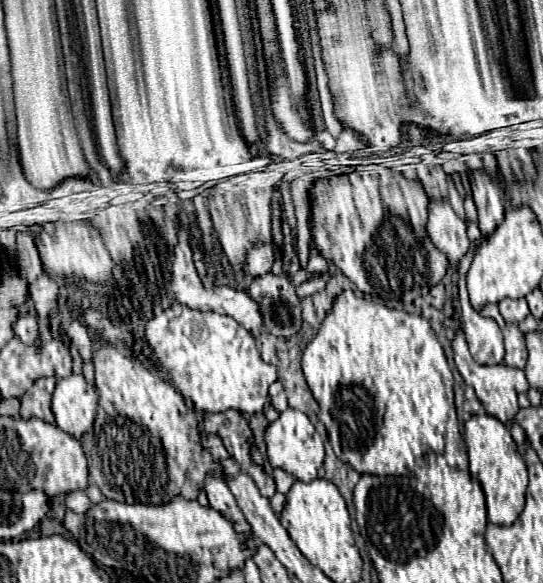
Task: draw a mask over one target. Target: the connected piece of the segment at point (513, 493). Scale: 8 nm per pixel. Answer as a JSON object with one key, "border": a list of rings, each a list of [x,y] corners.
{"border":[[[475,414],[465,422],[465,444],[469,450],[469,468],[477,474],[487,500],[487,520],[495,526],[511,526],[525,506],[527,468],[509,430],[489,414]]]}

